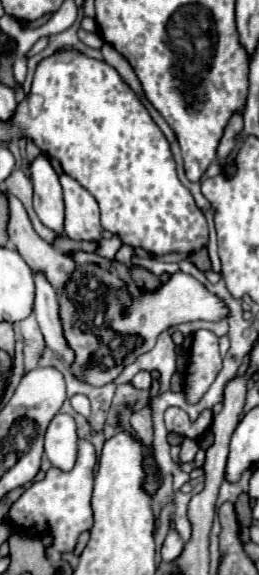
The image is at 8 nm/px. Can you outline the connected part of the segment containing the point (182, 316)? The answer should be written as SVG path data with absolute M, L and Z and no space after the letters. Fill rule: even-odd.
M103 269L103 277L99 277L99 271L95 273L97 275L91 275L91 271L75 271L73 279L59 293L59 305L67 343L75 351L71 371L81 381L97 387L111 383L127 363L151 351L161 331L195 319L221 321L229 317L229 307L223 299L181 271L171 275L155 293L141 293L139 297L133 297L115 273L107 269ZM123 307L129 307L129 315L125 317L121 315Z

